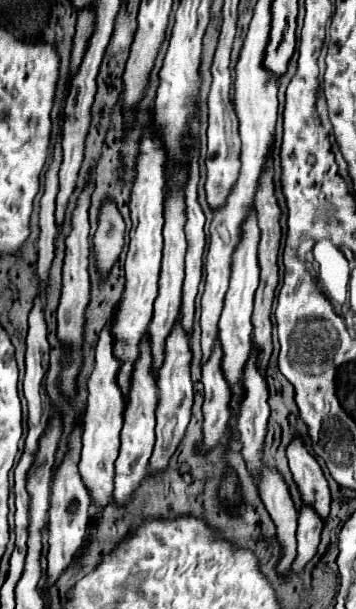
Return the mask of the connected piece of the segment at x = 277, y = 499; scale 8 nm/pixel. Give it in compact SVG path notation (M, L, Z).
M262 467L260 473L260 483L258 483L258 493L260 499L264 501L274 525L276 525L276 535L278 541L284 549L284 557L278 565L278 571L282 575L286 575L290 563L296 557L296 519L298 519L298 511L294 507L290 489L282 477L282 473L276 467Z

